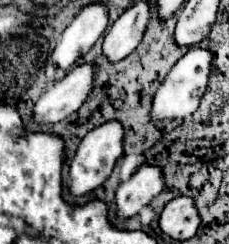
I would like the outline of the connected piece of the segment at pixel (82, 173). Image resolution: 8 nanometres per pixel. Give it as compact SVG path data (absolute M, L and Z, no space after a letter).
M108 121L96 129L92 129L78 145L76 155L70 163L70 175L68 175L68 189L70 195L82 197L92 193L96 187L100 187L112 173L116 159L122 155L122 125L118 121Z

